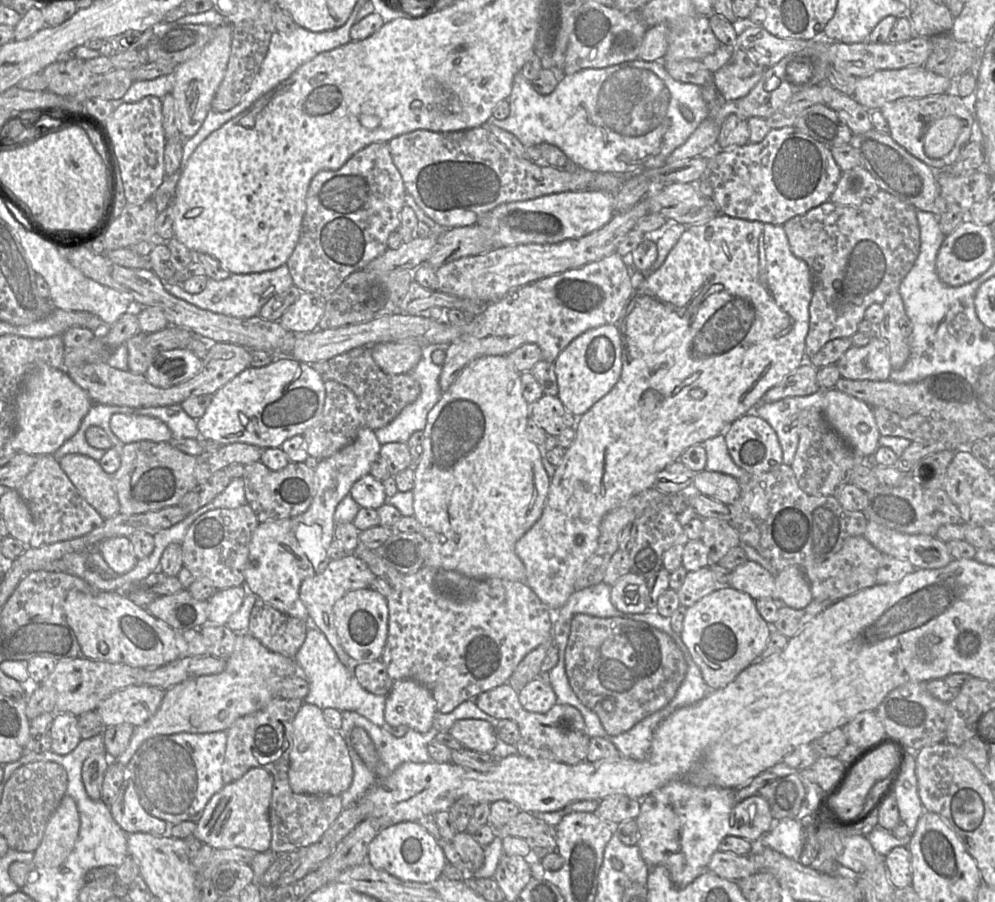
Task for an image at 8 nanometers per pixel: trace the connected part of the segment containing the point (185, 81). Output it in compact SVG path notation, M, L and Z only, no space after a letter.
M233 26L215 27L213 37L204 48L187 61L178 64L172 74L172 91L178 116L179 134L183 139L194 136L204 122L215 93L222 82L231 52Z

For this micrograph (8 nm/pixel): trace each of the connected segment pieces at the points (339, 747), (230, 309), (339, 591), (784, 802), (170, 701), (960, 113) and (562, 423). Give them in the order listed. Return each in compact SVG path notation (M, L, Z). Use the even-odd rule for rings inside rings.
M303 703L293 720L292 738L288 779L294 793L341 795L348 790L353 779L349 746L342 733L327 724L321 708Z
M286 264L274 270L259 273L231 274L223 280L209 279L206 287L197 294L188 293L180 285L165 282L165 289L171 295L198 308L236 318L258 316L261 307L269 299L285 292L292 286L293 279Z
M348 554L342 559L330 561L324 571L304 579L300 585L299 596L309 613L311 625L325 635L339 661L352 672L358 662L348 656L341 647L335 625L333 606L348 592L369 588L376 578L365 562L354 554Z
M782 762L766 769L749 781L746 786L737 789L739 789L739 791L735 792L735 800L737 802L741 802L750 796L763 797L768 802L771 815L775 821L794 818L805 798L805 788L800 779L799 770L790 768Z
M238 633L233 652L226 659L225 669L218 674L190 678L167 689L156 713L144 724L135 727L126 750L116 760L112 761L116 761L126 767L141 744L147 739L158 735L170 735L181 732L209 733L227 731L238 718L254 713L266 706L274 697L276 682L295 673L299 673L298 664L292 657L268 650L248 633Z
M955 92L947 94L930 95L917 98L901 98L886 103L880 112L887 120L890 128L889 135L893 140L903 147L907 152L924 162L933 170L948 170L957 161L961 151L970 142L973 116L969 100L965 100ZM946 116L956 116L961 121L961 131L948 155L941 159L931 159L924 151L925 135L931 125L940 118Z
M543 395L531 404L530 418L547 435L559 436L567 428L574 428L577 418L568 412L557 396Z

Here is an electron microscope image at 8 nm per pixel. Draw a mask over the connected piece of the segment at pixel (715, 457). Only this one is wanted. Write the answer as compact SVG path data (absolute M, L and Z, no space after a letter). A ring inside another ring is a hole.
M724 433L698 445L702 445L706 451L706 470L728 474L736 479L748 474L737 466L729 455Z

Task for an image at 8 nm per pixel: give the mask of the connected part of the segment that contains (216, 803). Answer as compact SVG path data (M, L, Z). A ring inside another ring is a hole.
M262 767L249 769L241 778L225 784L210 798L192 835L213 849L241 847L257 853L270 850L272 788L273 779L267 770Z

